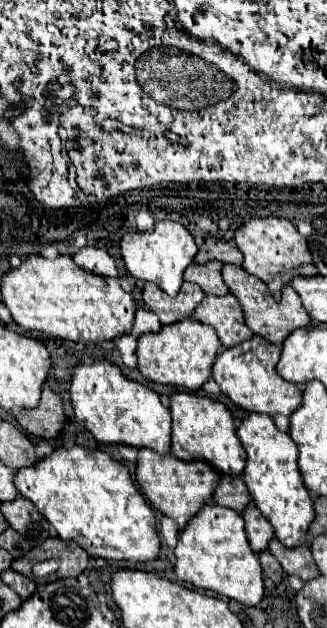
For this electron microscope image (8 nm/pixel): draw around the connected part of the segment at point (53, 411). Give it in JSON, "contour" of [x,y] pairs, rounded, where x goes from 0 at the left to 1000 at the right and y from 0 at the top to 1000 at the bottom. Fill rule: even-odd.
{"contour":[[[138,618],[125,627],[125,640],[101,653],[64,653],[52,662],[58,678],[89,688],[95,694],[162,701],[187,691],[199,678],[199,656],[193,656],[193,637],[162,621]]]}

